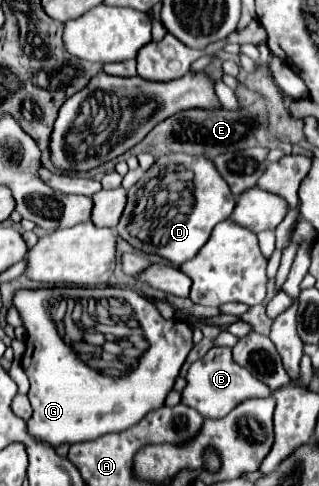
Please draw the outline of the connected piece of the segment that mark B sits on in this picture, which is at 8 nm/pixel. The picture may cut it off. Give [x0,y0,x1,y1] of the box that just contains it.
[181,346,271,418]

